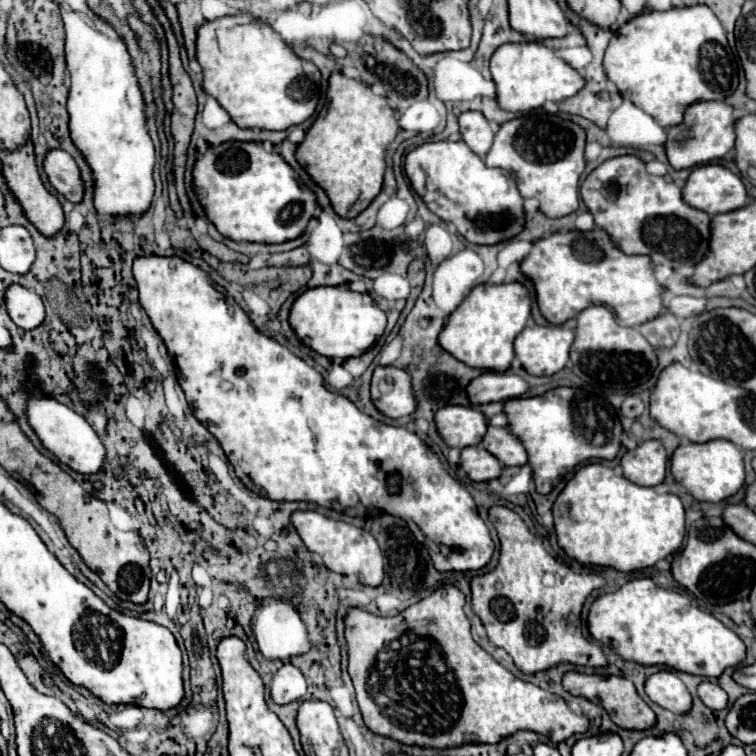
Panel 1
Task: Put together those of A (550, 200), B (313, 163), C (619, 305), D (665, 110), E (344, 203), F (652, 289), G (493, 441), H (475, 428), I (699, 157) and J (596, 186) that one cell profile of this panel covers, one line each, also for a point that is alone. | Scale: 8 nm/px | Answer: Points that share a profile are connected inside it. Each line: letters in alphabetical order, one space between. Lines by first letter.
A
B E
C F
D
G
H
I
J

